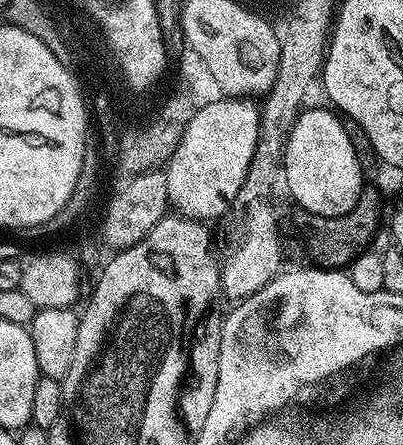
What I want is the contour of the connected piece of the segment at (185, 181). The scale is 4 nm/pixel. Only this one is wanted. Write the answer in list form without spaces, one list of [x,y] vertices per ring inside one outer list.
[[[223,95],[219,99],[220,101],[211,101],[208,105],[200,104],[194,110],[184,134],[181,135],[179,145],[165,165],[167,175],[165,193],[170,204],[177,205],[182,214],[196,219],[219,217],[232,208],[242,184],[245,183],[250,161],[254,157],[254,148],[259,141],[260,106],[258,104],[255,106],[256,102],[246,97]]]

